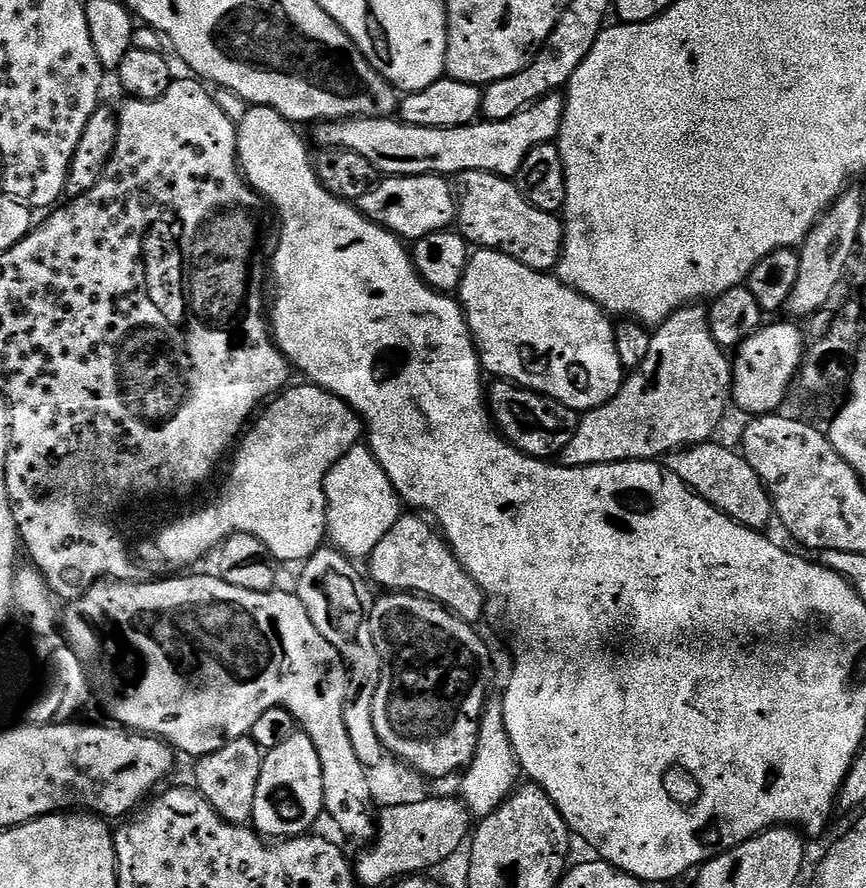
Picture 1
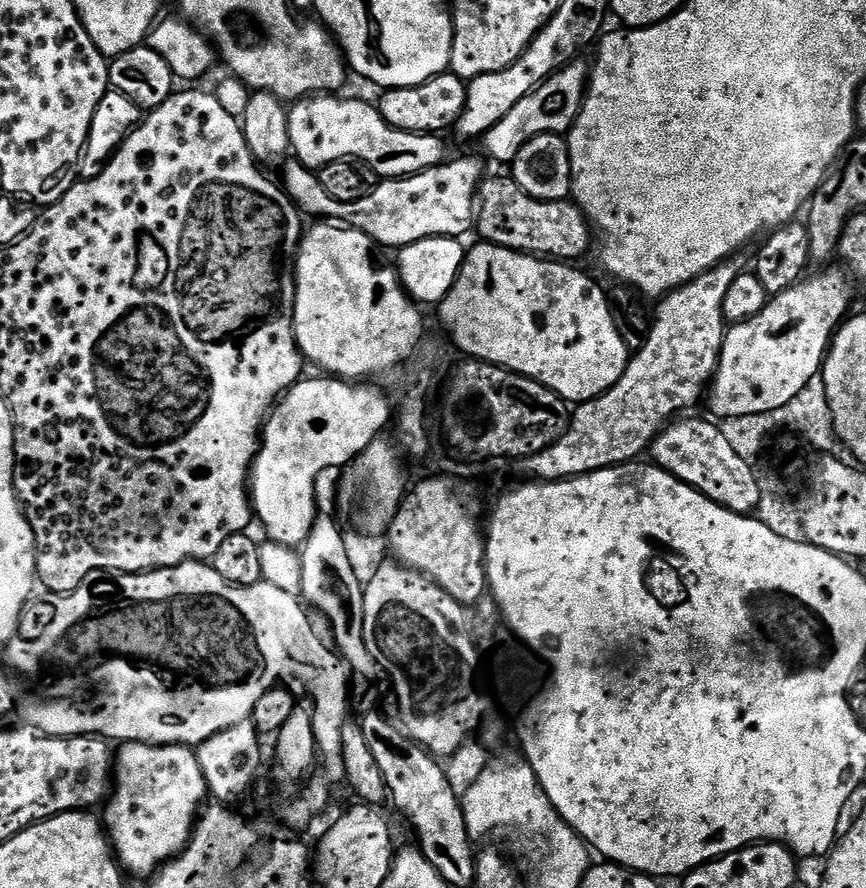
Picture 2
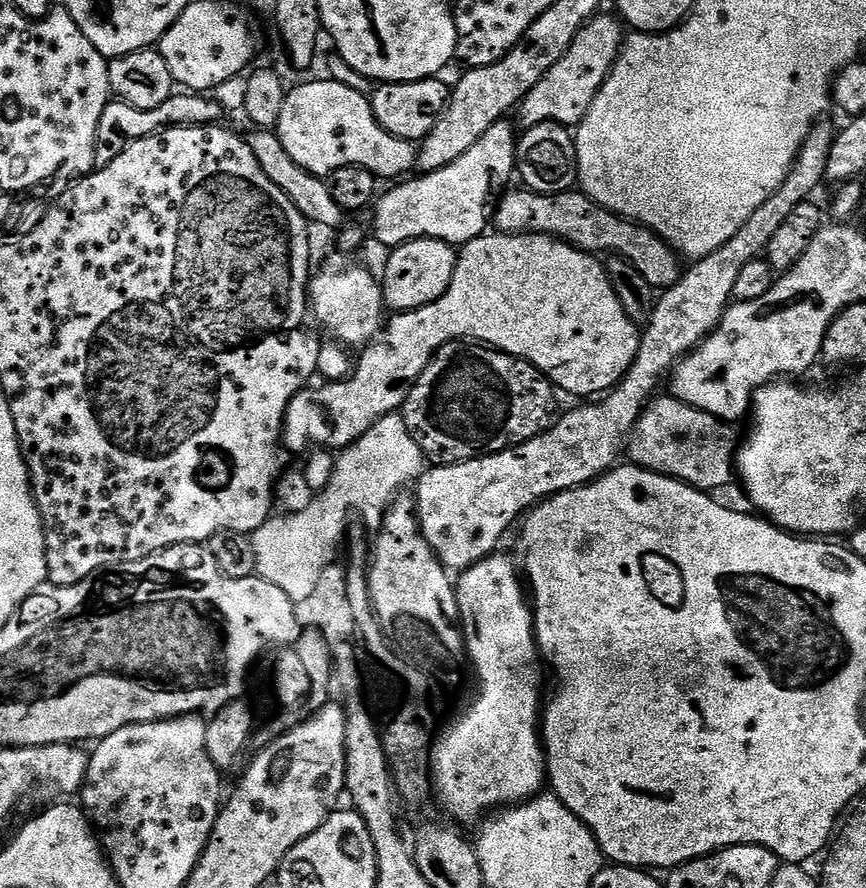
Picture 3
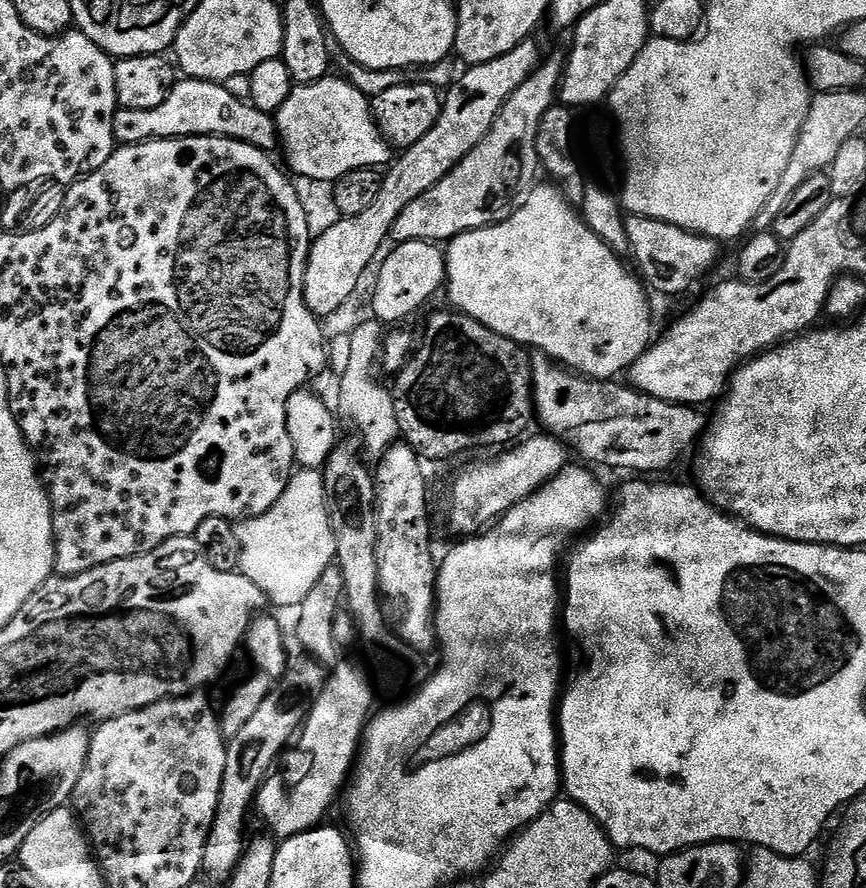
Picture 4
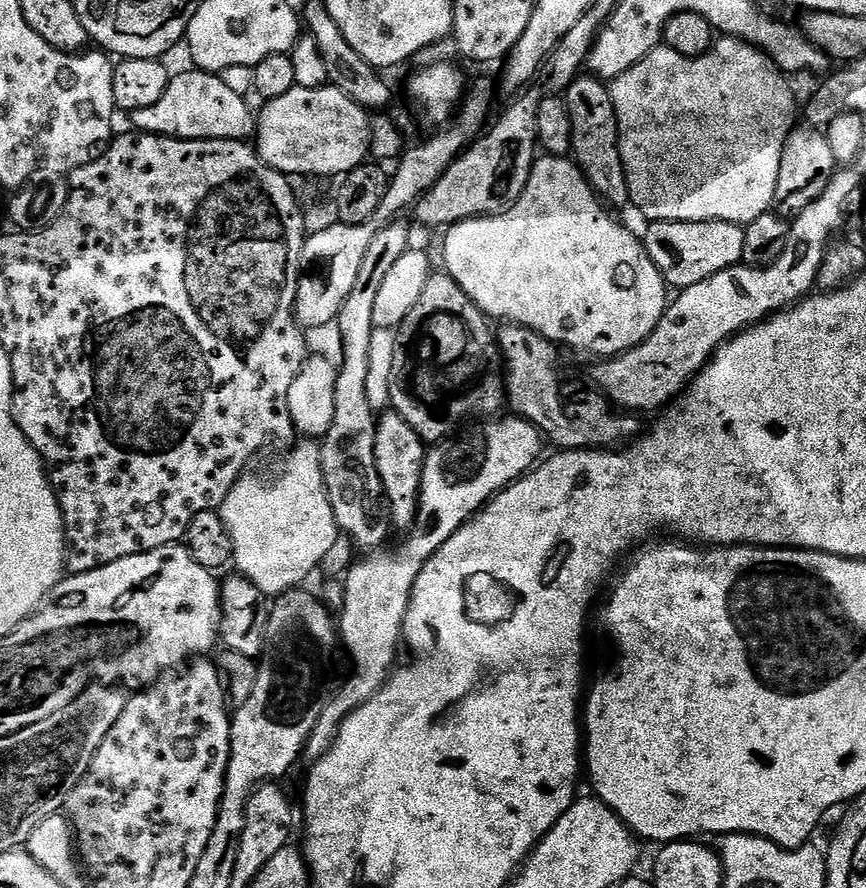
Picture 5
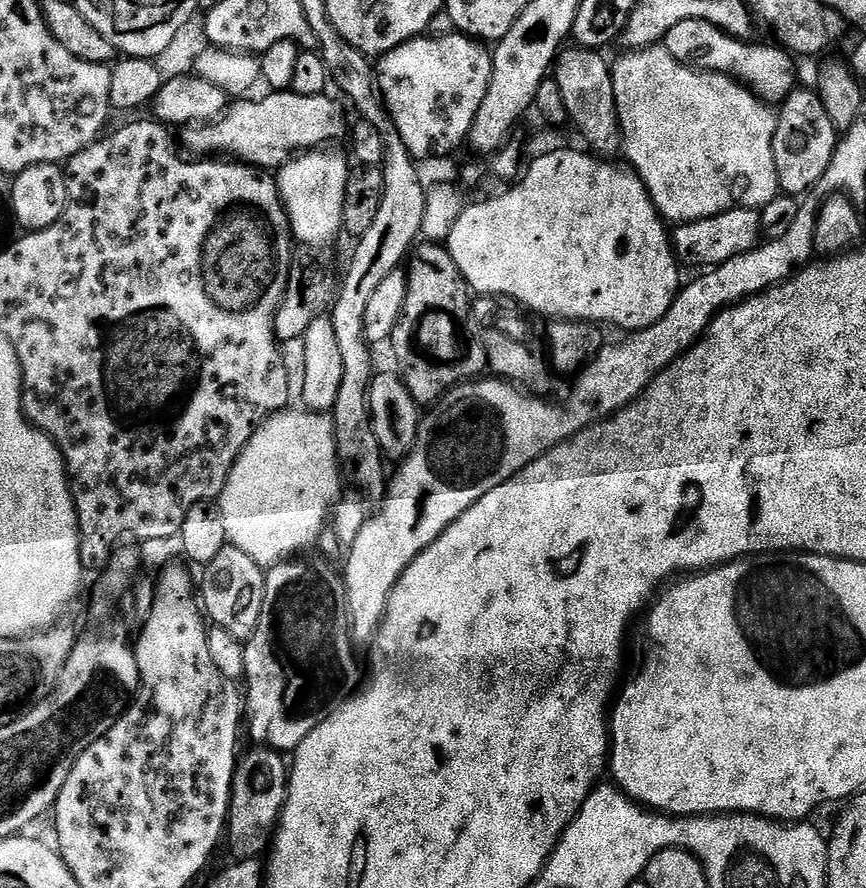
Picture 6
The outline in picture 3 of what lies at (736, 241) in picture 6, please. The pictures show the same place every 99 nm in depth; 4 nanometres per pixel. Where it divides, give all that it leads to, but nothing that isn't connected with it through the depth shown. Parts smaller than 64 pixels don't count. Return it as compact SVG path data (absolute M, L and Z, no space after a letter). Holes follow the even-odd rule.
M521 190L509 191L500 205L494 208L494 228L500 234L527 234L538 232L545 236L554 236L557 240L565 240L583 252L593 254L604 252L613 256L621 256L628 260L650 282L650 286L663 290L674 286L682 275L682 260L676 249L668 245L667 240L651 230L645 224L637 224L603 208L594 202L583 190L571 190L540 195L537 192ZM512 192L512 193L511 193ZM497 207L497 208L496 208ZM600 251L600 252L599 252ZM681 263L681 264L680 264Z

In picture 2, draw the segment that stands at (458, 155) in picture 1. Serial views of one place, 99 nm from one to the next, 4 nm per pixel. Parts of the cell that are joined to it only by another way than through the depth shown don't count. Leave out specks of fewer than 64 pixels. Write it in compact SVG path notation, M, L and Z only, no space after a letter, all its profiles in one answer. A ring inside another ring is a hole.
M573 62L565 64L546 82L542 82L498 126L494 126L482 137L484 148L496 160L512 162L519 151L536 136L552 133L564 134L578 118L580 108L584 104L584 93L588 91L590 68L587 63ZM317 94L303 100L297 100L287 109L288 143L295 159L306 168L319 170L330 162L339 160L361 160L373 165L377 177L399 178L413 176L425 172L427 168L437 168L445 163L444 144L439 135L423 136L406 130L398 130L390 126L382 118L379 107L375 103L367 104L364 100L343 100L340 94Z

